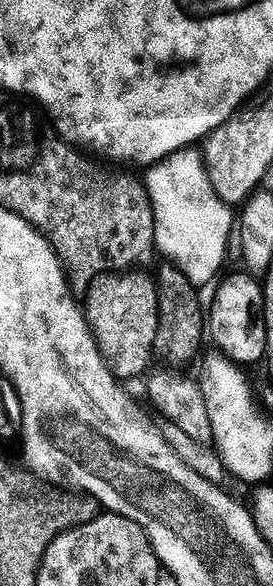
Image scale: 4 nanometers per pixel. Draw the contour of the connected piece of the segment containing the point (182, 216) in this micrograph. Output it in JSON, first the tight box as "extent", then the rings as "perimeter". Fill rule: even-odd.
{"extent":[146,148,234,286],"perimeter":[[[194,148],[182,149],[170,155],[158,165],[151,167],[146,174],[147,188],[154,197],[155,216],[157,218],[156,250],[165,259],[175,260],[197,286],[210,283],[220,272],[228,252],[230,238],[234,230],[234,216],[231,205],[226,204],[217,194],[208,176],[205,157]]]}

